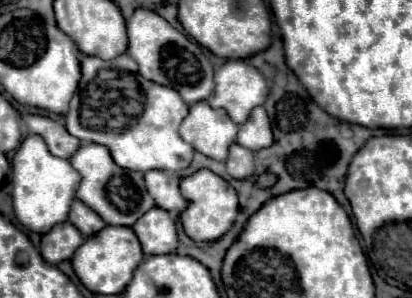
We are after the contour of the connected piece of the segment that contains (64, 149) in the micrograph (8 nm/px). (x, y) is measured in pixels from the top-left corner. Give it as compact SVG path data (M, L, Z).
M23 114L21 120L29 128L29 132L33 132L45 140L49 152L57 158L71 158L81 144L75 136L71 136L65 130L63 122L51 120L51 118L41 116L41 114Z

